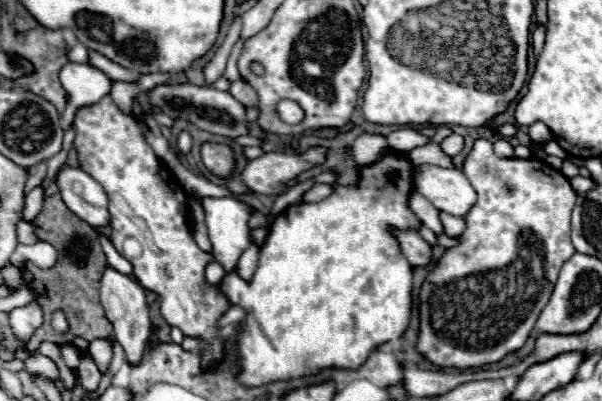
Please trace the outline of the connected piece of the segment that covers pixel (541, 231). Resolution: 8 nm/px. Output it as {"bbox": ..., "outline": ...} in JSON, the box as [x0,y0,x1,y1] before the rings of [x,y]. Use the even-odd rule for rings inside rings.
{"bbox":[417,140,577,368],"outline":[[[477,140],[473,144],[473,150],[469,152],[465,164],[463,164],[463,172],[465,176],[471,180],[475,192],[477,192],[477,204],[471,208],[471,212],[465,216],[467,220],[467,228],[465,232],[459,236],[461,238],[461,244],[457,244],[455,248],[449,248],[445,252],[445,256],[435,264],[435,270],[427,276],[423,288],[421,288],[421,306],[419,306],[419,312],[421,312],[421,332],[419,332],[419,342],[417,342],[417,350],[427,358],[431,360],[433,364],[437,366],[447,366],[447,368],[473,368],[473,366],[483,366],[483,364],[491,364],[491,362],[497,362],[501,360],[503,356],[507,356],[509,352],[515,352],[519,350],[525,340],[529,338],[533,326],[535,326],[535,320],[539,318],[539,312],[547,306],[551,294],[553,294],[553,288],[555,288],[555,282],[557,282],[557,276],[559,276],[559,270],[561,266],[575,254],[575,246],[571,244],[571,210],[575,206],[575,198],[577,198],[577,192],[571,188],[569,180],[559,172],[559,170],[553,170],[551,166],[547,166],[543,160],[537,160],[537,158],[529,158],[529,160],[519,160],[519,158],[497,158],[495,152],[493,152],[493,144],[489,140]],[[541,268],[543,274],[541,276],[525,276],[525,270],[537,270]]]}

